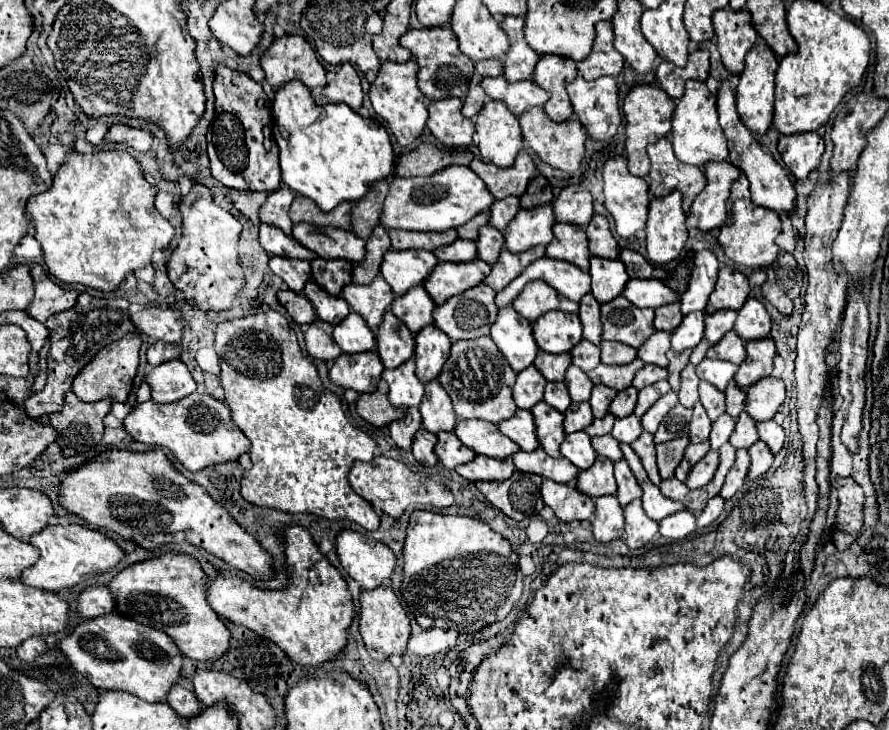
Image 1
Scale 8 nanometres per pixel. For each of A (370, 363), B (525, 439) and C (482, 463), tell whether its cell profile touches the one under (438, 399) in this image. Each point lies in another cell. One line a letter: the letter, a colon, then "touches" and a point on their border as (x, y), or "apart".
A: apart
B: apart
C: apart

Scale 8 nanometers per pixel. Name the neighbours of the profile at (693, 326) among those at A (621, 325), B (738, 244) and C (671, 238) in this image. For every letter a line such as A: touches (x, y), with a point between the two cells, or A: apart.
A: apart
B: apart
C: apart

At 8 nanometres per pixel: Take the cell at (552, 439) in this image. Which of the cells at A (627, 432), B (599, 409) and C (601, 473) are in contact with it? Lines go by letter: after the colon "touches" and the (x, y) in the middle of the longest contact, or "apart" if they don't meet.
A: apart
B: apart
C: apart

